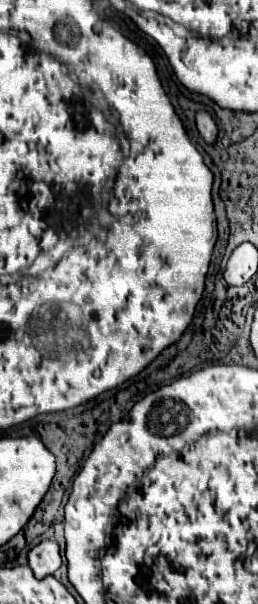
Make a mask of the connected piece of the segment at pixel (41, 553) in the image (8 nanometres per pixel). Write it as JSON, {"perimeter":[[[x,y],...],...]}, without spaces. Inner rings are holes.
{"perimeter":[[[44,539],[38,545],[34,545],[28,553],[30,567],[38,579],[44,579],[50,573],[56,573],[62,565],[60,549],[54,539]]]}

